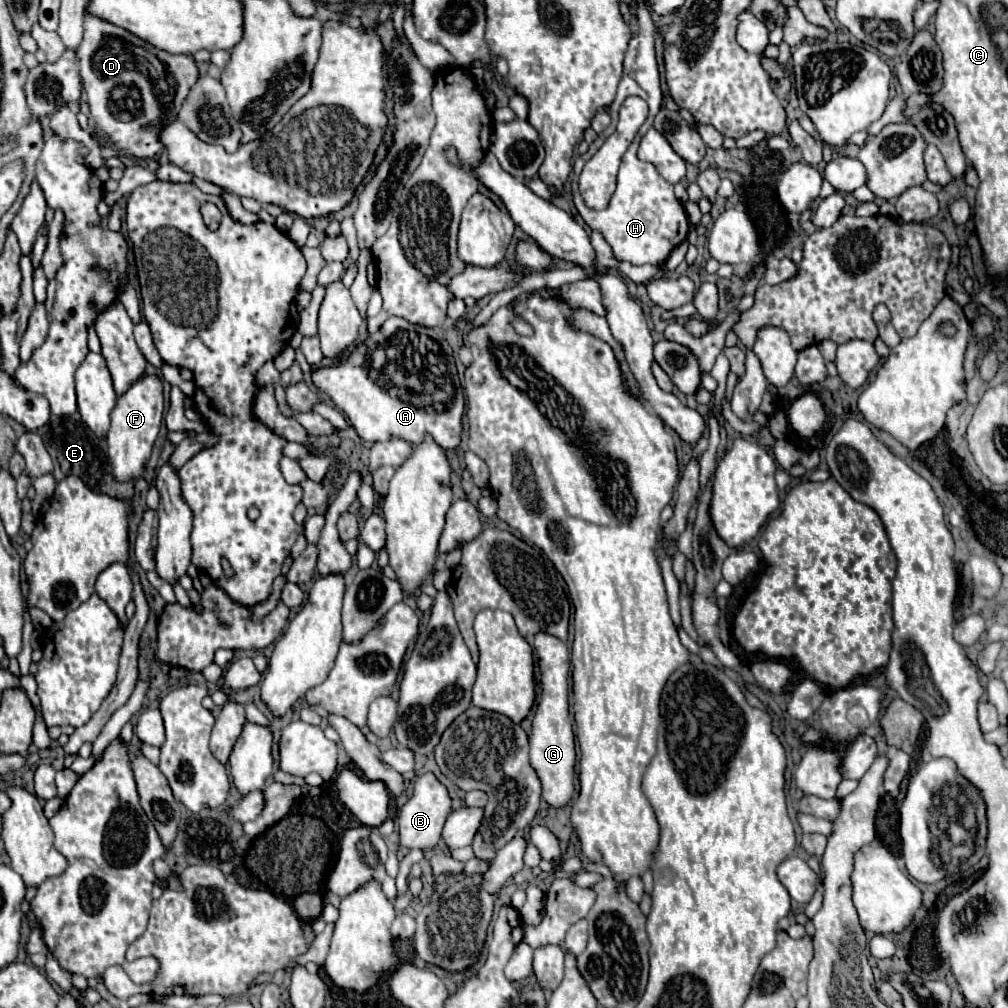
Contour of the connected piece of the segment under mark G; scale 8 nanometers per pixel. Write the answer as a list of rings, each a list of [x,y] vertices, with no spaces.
[[[538,632],[534,636],[534,650],[540,670],[540,696],[530,730],[530,764],[542,782],[542,798],[552,806],[564,806],[574,794],[574,734],[568,712],[568,674],[570,652],[562,640],[552,634]]]

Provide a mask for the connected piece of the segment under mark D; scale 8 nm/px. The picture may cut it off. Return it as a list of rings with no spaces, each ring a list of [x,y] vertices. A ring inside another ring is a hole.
[[[92,16],[84,20],[84,40],[76,54],[96,126],[108,134],[116,150],[124,150],[134,158],[154,158],[162,150],[158,132],[178,116],[192,82],[198,78],[194,58],[158,50],[128,30]]]

